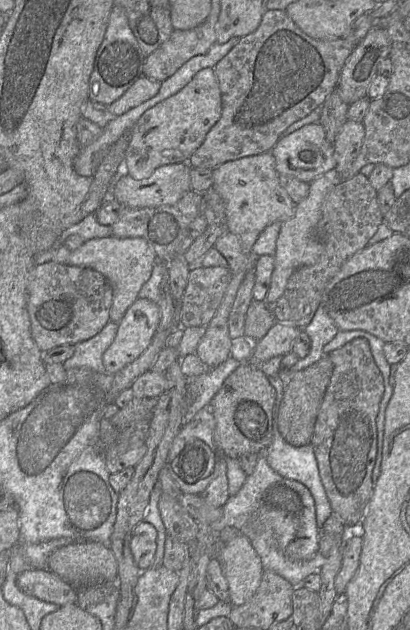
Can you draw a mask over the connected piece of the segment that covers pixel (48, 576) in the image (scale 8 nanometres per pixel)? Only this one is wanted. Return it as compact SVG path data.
M31 569L21 572L16 579L24 593L59 606L77 604L77 593L73 585L51 571Z

